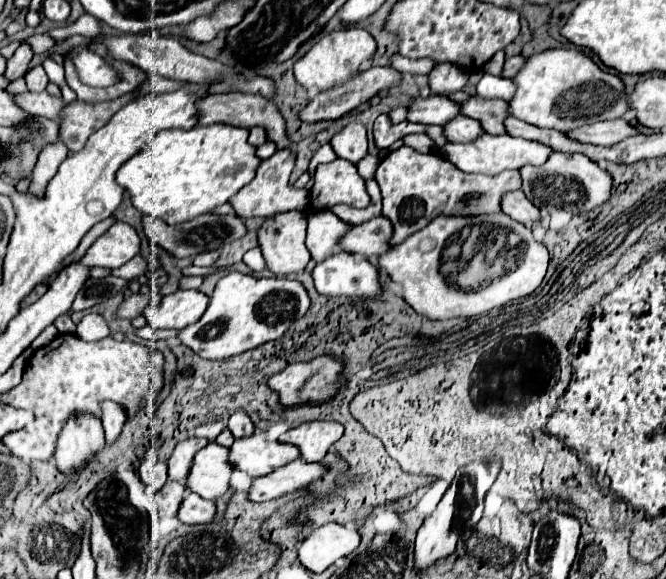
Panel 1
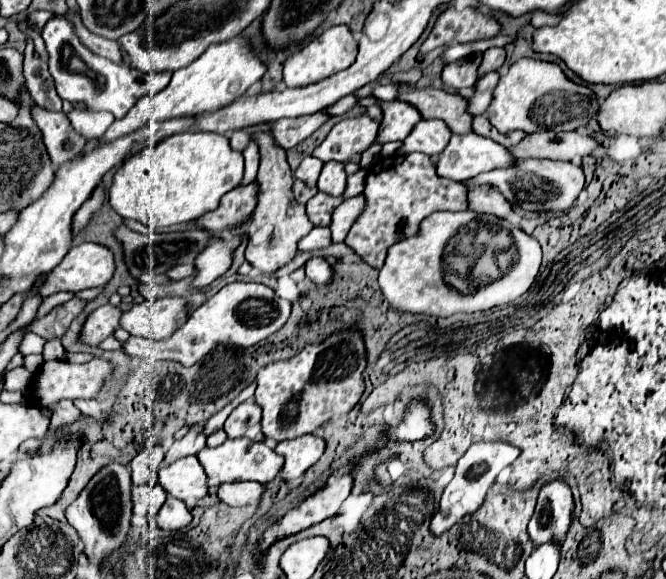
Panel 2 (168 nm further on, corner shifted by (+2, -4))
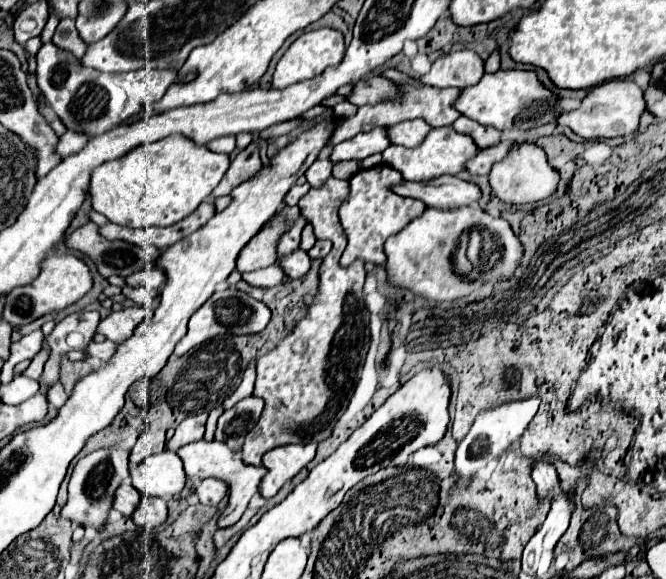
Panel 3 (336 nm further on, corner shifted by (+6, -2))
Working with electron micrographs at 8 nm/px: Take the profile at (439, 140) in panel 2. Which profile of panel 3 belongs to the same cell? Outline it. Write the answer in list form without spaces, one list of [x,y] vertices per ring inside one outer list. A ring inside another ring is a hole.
[[[414,119],[414,121],[400,121],[396,125],[390,125],[390,127],[386,127],[386,133],[388,133],[388,141],[392,145],[414,147],[424,141],[424,137],[428,135],[430,129],[432,127],[426,121]]]

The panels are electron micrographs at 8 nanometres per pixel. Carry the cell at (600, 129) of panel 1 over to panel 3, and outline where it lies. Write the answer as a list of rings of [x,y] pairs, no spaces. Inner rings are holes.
[[[502,141],[502,143],[494,145],[494,147],[480,149],[480,151],[476,153],[476,157],[472,157],[472,161],[468,161],[468,165],[466,165],[464,169],[466,169],[470,175],[488,175],[492,163],[502,161],[502,159],[508,155],[508,151],[510,151],[512,145],[514,145],[514,141]]]

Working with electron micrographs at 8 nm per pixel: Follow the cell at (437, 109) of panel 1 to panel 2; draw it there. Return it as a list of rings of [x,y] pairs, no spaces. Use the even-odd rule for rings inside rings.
[[[388,101],[382,105],[384,119],[378,131],[378,141],[388,143],[396,139],[404,139],[412,127],[422,119],[420,111],[416,107],[404,103],[404,101]]]

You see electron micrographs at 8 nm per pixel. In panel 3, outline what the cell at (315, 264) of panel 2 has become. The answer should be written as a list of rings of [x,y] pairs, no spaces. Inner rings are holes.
[[[302,249],[292,251],[290,255],[286,255],[284,259],[278,259],[278,265],[284,269],[284,275],[290,279],[300,279],[308,273],[310,269],[310,257],[308,253],[304,253]]]

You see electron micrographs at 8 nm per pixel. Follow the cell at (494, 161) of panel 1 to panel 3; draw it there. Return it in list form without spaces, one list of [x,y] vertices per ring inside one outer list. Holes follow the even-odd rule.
[[[440,127],[440,129],[432,129],[428,133],[428,137],[424,139],[424,143],[418,145],[418,147],[406,149],[406,147],[390,145],[382,153],[382,163],[400,171],[406,181],[426,181],[426,179],[434,179],[434,177],[440,177],[440,175],[462,173],[464,163],[468,159],[472,159],[476,155],[476,151],[478,151],[478,147],[474,145],[474,141],[468,135],[460,135],[460,133],[456,133],[454,129],[448,129],[448,127]]]

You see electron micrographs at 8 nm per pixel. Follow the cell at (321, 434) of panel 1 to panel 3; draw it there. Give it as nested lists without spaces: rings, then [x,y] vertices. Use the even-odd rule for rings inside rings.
[[[309,441],[306,445],[286,445],[268,451],[262,457],[262,467],[266,467],[266,475],[260,481],[258,493],[264,499],[274,497],[286,481],[290,481],[300,469],[304,469],[316,455],[317,443]]]

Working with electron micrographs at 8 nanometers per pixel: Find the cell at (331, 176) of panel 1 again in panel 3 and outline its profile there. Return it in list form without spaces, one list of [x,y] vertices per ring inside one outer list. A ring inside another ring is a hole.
[[[316,159],[306,171],[306,181],[310,183],[310,187],[320,187],[320,185],[324,185],[324,181],[330,175],[332,175],[332,161],[330,159]]]

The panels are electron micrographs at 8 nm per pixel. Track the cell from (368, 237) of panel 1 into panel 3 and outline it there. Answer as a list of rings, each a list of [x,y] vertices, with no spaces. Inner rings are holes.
[[[292,223],[290,229],[280,235],[280,241],[278,241],[278,257],[284,257],[284,255],[288,255],[288,253],[292,253],[292,251],[298,249],[302,227],[304,227],[304,225]]]

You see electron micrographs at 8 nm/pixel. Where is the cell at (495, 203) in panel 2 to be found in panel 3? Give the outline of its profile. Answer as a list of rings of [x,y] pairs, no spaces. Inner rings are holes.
[[[448,175],[448,177],[438,177],[436,181],[404,181],[392,187],[396,195],[402,197],[412,197],[420,199],[426,203],[426,207],[462,207],[462,205],[474,205],[480,199],[480,189],[464,181],[460,177]]]

